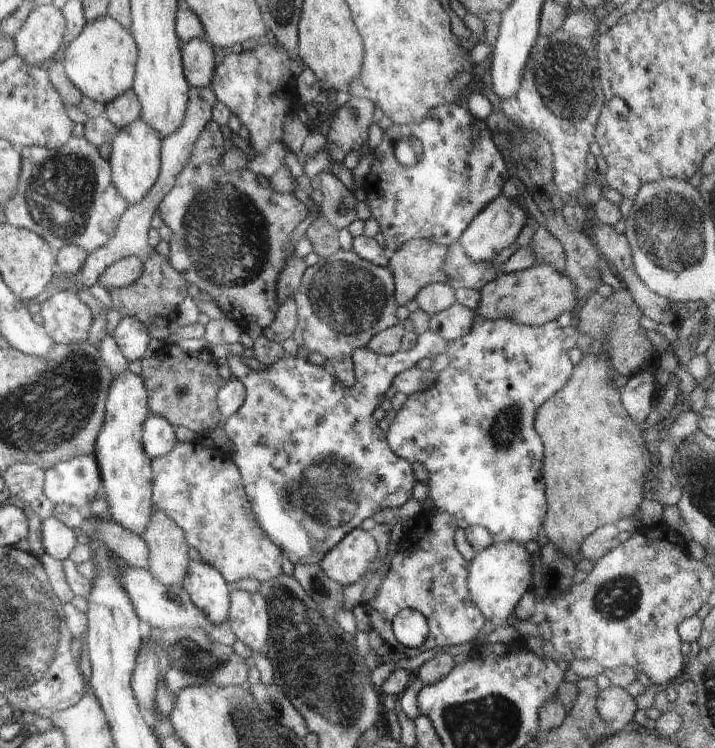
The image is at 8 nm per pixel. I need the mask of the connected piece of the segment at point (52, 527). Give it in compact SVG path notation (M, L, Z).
M54 515L41 523L41 538L44 553L56 560L64 561L72 554L78 544L78 538L71 528L62 524Z

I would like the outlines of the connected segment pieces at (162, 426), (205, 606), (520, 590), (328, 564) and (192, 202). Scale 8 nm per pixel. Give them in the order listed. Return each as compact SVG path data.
M150 412L144 422L142 434L144 450L151 460L170 454L176 446L174 427L168 424L168 420Z
M202 558L190 560L181 585L212 626L225 625L230 608L231 586L210 562Z
M508 540L508 542L494 542L486 550L478 552L474 559L469 562L467 576L468 594L470 594L472 604L486 616L486 620L494 622L497 627L507 624L508 616L514 612L524 593L533 588L532 574L535 556L536 554L528 552L524 545Z
M358 527L329 550L319 565L332 580L347 587L360 581L374 567L377 556L376 540L367 530Z
M211 120L202 130L193 144L188 164L178 173L172 190L158 206L160 218L172 230L167 259L187 283L198 286L204 294L210 294L217 305L222 306L221 314L235 321L243 330L254 323L260 328L266 328L274 322L279 309L278 276L284 266L286 251L290 251L287 238L309 212L292 191L278 192L272 186L271 177L256 174L247 168L223 175L213 173L212 166L222 158L226 150L220 127Z

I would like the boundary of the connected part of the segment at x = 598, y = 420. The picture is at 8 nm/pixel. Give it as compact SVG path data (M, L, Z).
M598 340L592 345L592 348L587 354L582 356L580 362L577 365L573 365L572 376L570 376L570 380L566 382L566 388L561 388L554 396L547 398L544 404L538 408L538 414L536 414L536 420L534 420L534 428L536 428L538 436L540 436L540 440L544 442L544 470L542 470L542 474L544 474L544 482L546 482L546 502L548 502L548 512L546 512L544 524L542 524L541 528L544 528L544 534L546 534L548 540L556 542L558 548L560 548L564 554L573 556L575 559L578 558L580 546L585 538L588 538L598 527L616 524L621 518L639 516L640 504L644 498L649 495L649 484L644 474L647 470L653 469L652 466L650 466L650 454L648 454L648 450L646 450L646 446L644 446L644 442L646 442L646 444L648 443L644 438L643 431L638 430L639 425L636 426L636 424L628 418L626 410L624 410L622 404L620 404L621 396L618 396L618 394L621 393L621 389L614 388L614 384L612 384L612 382L614 382L615 370L612 368L610 356L608 355L608 344L602 342L602 340Z

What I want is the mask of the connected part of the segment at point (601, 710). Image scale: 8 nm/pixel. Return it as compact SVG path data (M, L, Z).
M615 686L599 690L597 708L598 714L608 722L612 732L620 732L628 722L633 720L638 710L634 698L628 691Z

